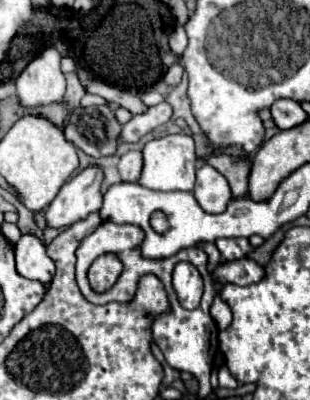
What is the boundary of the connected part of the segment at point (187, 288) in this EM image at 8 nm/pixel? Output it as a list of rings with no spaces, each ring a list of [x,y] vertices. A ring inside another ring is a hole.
[[[183,262],[183,264],[175,266],[173,288],[175,288],[183,308],[193,310],[193,308],[199,306],[201,292],[203,292],[203,282],[201,282],[201,276],[199,276],[199,272],[193,264]]]

